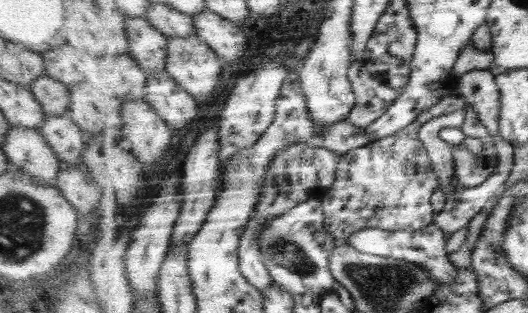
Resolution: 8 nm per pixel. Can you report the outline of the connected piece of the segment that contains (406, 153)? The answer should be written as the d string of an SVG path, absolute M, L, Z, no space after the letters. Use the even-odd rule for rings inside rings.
M456 87L445 91L444 99L422 113L412 125L396 135L373 141L367 146L352 149L352 152L341 156L337 178L334 185L322 198L327 215L327 226L330 233L345 243L355 233L363 229L380 228L386 231L422 230L435 223L437 210L432 205L434 194L440 189L438 175L434 173L428 149L420 141L420 129L432 119L442 115L466 110L465 96ZM404 161L417 161L416 169L408 167ZM408 173L416 173L408 177Z

